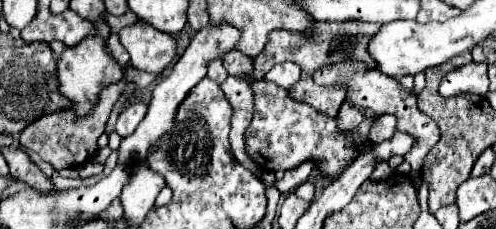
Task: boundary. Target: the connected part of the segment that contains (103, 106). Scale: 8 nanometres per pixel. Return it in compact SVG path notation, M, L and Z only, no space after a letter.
M128 65L123 70L124 74L122 79L118 83L112 83L108 85L106 89L102 89L100 93L100 99L98 103L94 105L92 113L88 113L86 117L78 117L72 109L68 111L58 111L58 113L50 113L50 115L44 115L40 119L36 119L34 123L30 123L22 133L20 133L20 145L24 149L30 149L30 151L36 151L46 163L50 163L56 171L62 171L62 169L70 169L70 167L80 167L82 163L90 161L94 157L94 153L98 151L98 137L104 133L106 129L106 123L108 123L108 117L110 117L110 111L116 103L116 99L122 95L122 89L126 87L127 83L134 82L138 88L144 88L149 86L157 78L156 74L146 73L138 71L134 67Z

